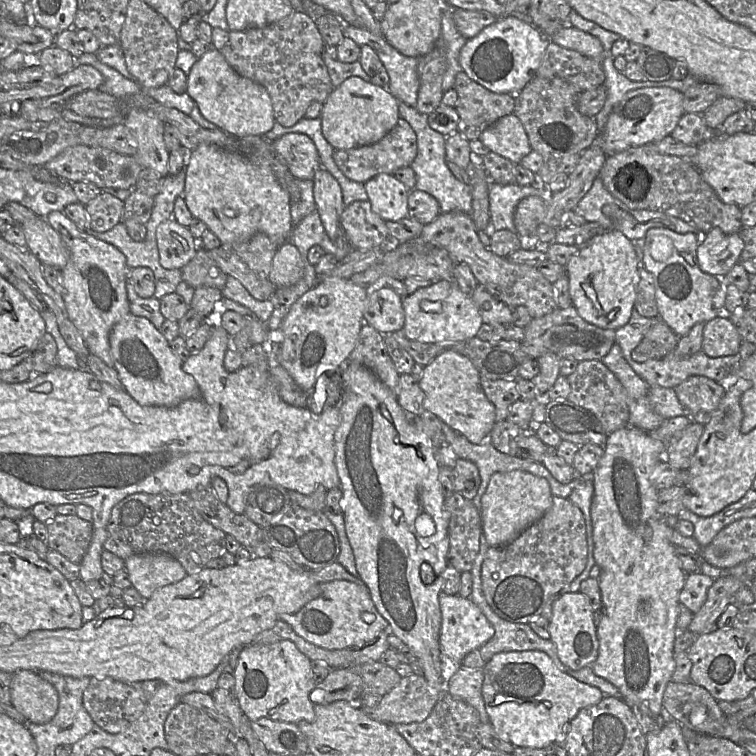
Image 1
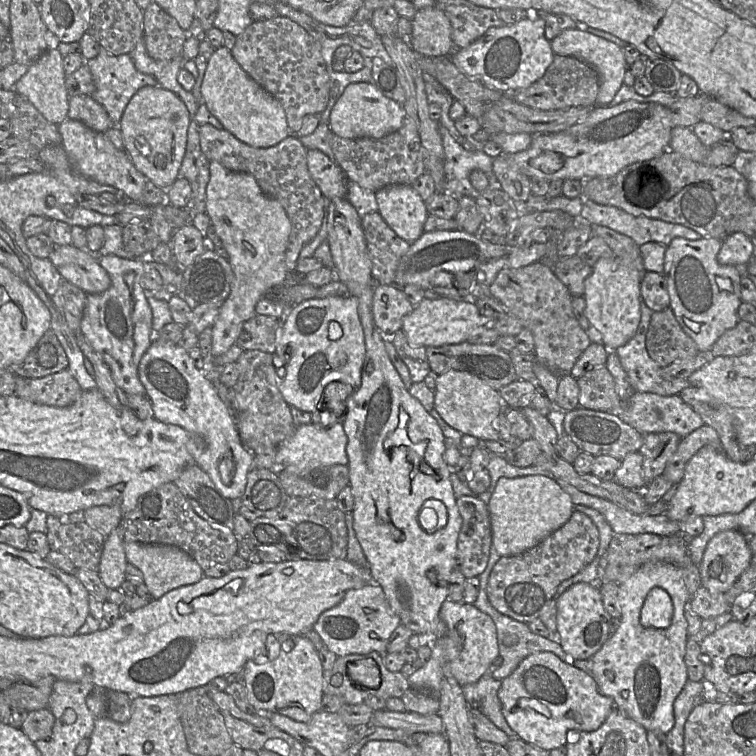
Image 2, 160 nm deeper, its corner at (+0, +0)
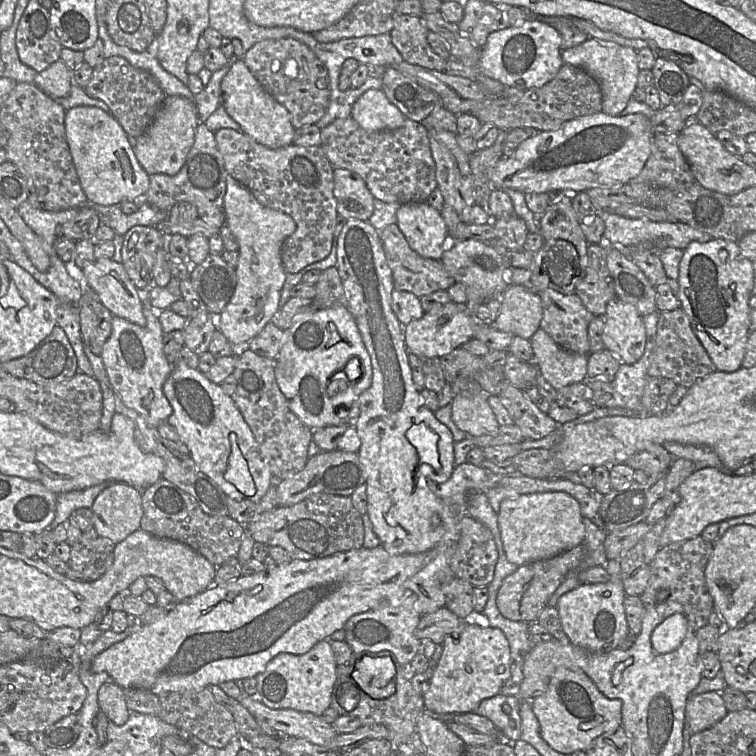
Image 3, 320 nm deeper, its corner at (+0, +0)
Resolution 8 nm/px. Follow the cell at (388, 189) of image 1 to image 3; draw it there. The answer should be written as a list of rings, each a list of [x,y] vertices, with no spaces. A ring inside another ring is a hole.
[[[428,202],[401,204],[396,225],[410,248],[424,258],[440,260],[452,241],[440,212]]]

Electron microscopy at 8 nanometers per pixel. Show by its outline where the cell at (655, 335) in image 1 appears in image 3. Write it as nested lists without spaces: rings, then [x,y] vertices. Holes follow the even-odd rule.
[[[681,309],[664,311],[659,314],[656,344],[648,375],[673,380],[678,385],[693,386],[698,380],[717,370],[709,354],[692,330],[687,314]]]

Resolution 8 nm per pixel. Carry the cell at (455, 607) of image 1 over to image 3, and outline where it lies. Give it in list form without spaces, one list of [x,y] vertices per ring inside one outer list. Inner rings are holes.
[[[465,622],[446,636],[442,654],[429,688],[423,694],[427,711],[434,714],[475,712],[480,703],[501,692],[511,676],[511,650],[503,631],[475,622]]]

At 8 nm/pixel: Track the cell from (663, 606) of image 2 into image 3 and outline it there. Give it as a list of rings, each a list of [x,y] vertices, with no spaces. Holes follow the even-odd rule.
[[[675,613],[661,622],[651,634],[651,643],[655,651],[668,653],[676,649],[687,631],[687,619],[681,613]]]

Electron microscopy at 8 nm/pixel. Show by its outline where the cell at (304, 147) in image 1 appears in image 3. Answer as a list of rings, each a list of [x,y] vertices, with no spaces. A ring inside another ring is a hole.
[[[334,168],[333,175],[338,215],[346,220],[355,218],[369,221],[375,198],[365,181],[358,174],[342,168]]]

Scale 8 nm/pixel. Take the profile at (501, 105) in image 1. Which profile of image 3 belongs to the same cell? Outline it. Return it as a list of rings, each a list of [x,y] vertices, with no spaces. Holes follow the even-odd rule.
[[[398,14],[390,31],[391,41],[409,64],[444,72],[447,61],[441,58],[428,44],[429,30],[420,17]]]

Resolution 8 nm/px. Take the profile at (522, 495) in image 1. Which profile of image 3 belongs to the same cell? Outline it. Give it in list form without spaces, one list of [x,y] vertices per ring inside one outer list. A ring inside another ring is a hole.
[[[562,491],[537,492],[504,499],[497,517],[506,557],[517,566],[550,559],[583,543],[585,538],[579,502]]]

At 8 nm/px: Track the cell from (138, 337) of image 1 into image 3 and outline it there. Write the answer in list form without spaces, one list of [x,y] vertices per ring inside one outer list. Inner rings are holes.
[[[177,360],[165,383],[163,393],[173,412],[167,423],[174,427],[181,440],[190,450],[190,456],[199,470],[211,478],[219,488],[234,500],[259,501],[273,482],[273,475],[265,463],[254,435],[230,396],[220,385],[211,382],[206,374],[188,367]]]

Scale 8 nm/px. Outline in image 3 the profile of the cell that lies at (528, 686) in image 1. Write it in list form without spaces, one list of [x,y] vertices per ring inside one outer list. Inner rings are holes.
[[[560,667],[552,675],[547,689],[531,701],[540,725],[540,734],[555,751],[570,755],[587,751],[596,738],[614,733],[622,724],[622,701],[605,697],[582,671]]]

